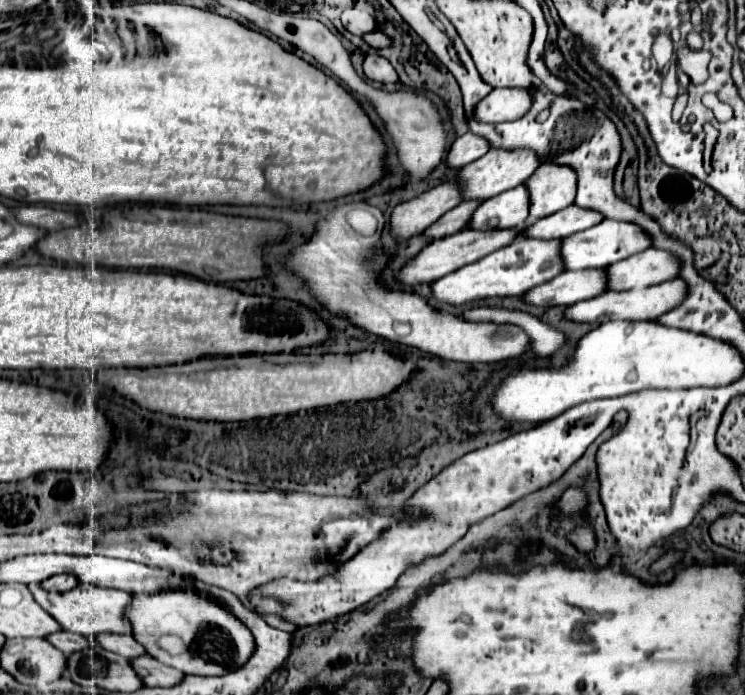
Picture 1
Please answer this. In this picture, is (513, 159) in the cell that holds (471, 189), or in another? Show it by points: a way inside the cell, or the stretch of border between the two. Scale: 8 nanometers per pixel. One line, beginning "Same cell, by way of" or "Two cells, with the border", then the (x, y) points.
Same cell, by way of (476, 189), (497, 175)

